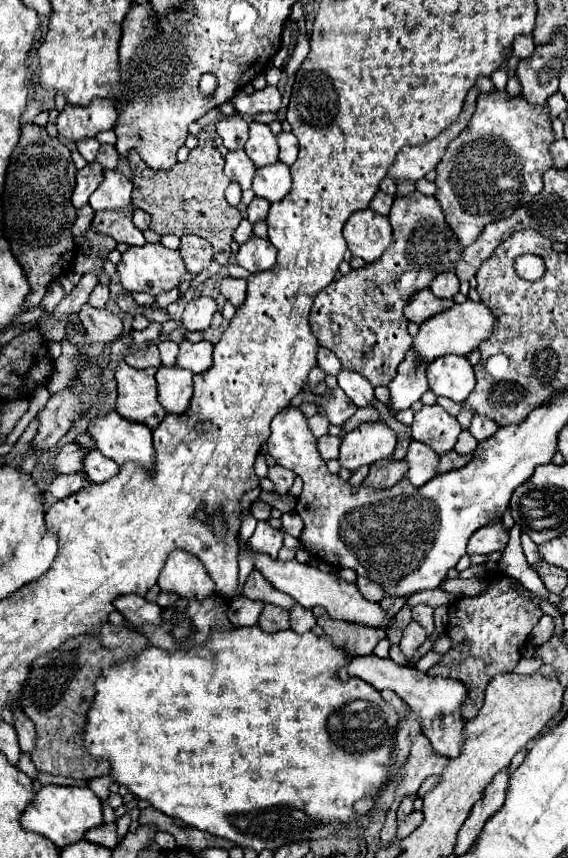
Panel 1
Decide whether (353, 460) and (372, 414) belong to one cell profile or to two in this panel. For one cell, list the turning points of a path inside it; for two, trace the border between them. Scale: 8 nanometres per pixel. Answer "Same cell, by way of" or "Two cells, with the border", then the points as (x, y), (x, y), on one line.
Two cells, with the border (341, 440), (344, 439), (344, 437), (348, 433), (354, 431), (354, 429), (360, 428), (360, 425), (362, 425), (362, 423), (376, 422), (380, 419)

